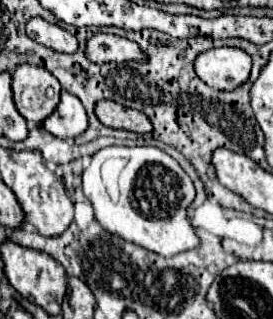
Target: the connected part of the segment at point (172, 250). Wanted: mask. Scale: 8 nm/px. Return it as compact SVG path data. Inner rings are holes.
M107 146L95 152L91 164L83 170L83 192L91 200L99 224L123 240L135 242L161 256L175 256L199 246L199 238L187 218L187 208L195 198L193 182L169 154L155 146Z

